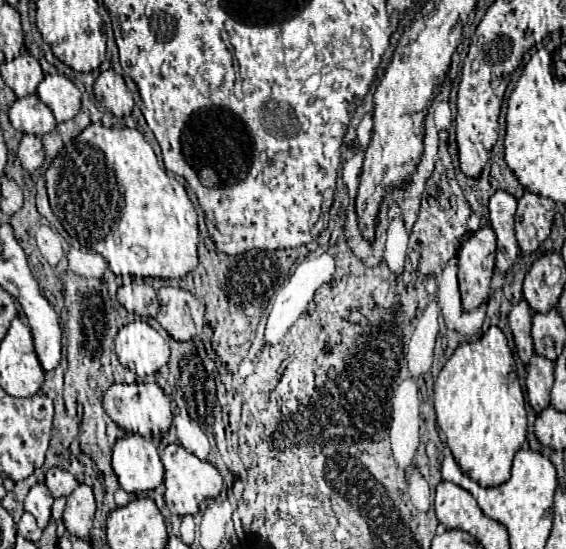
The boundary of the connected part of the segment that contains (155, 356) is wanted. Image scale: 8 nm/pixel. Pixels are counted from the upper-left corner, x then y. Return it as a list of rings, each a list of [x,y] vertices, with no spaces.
[[[134,320],[122,326],[114,338],[116,354],[122,366],[140,378],[158,372],[170,358],[166,340],[148,322]]]

